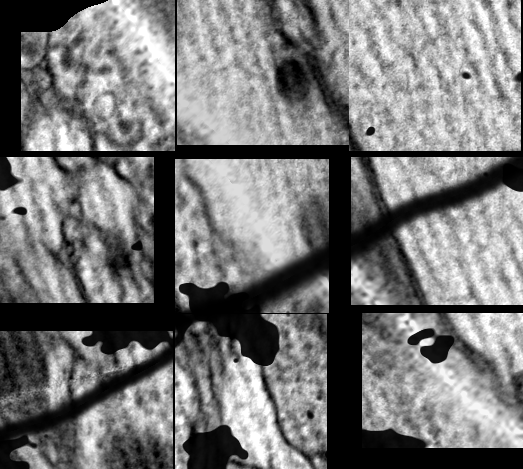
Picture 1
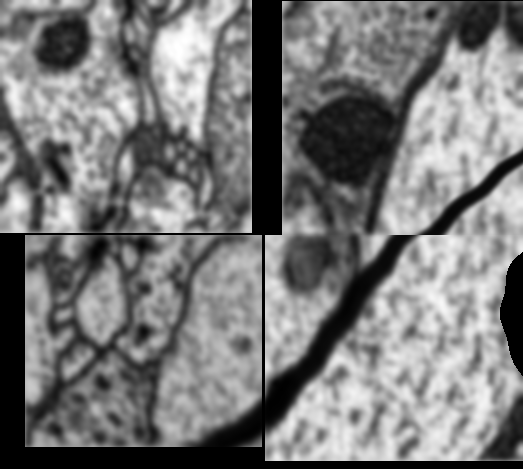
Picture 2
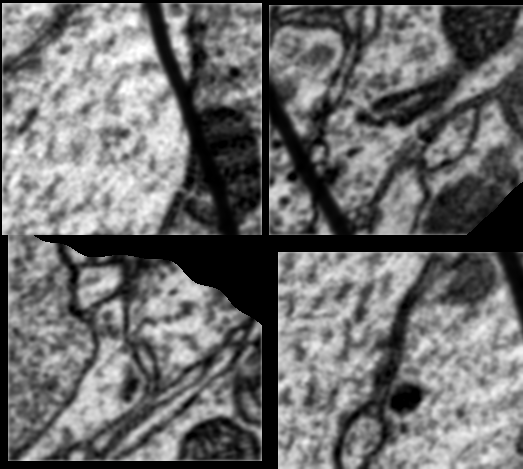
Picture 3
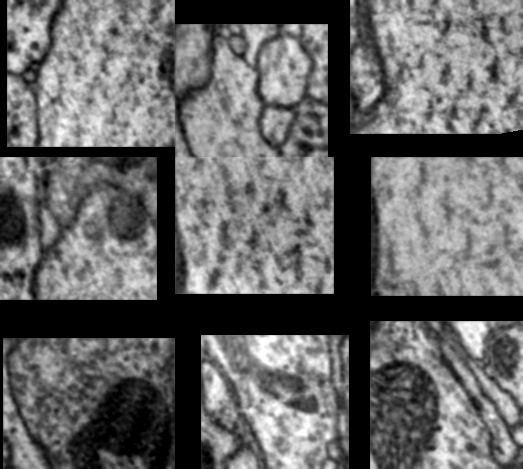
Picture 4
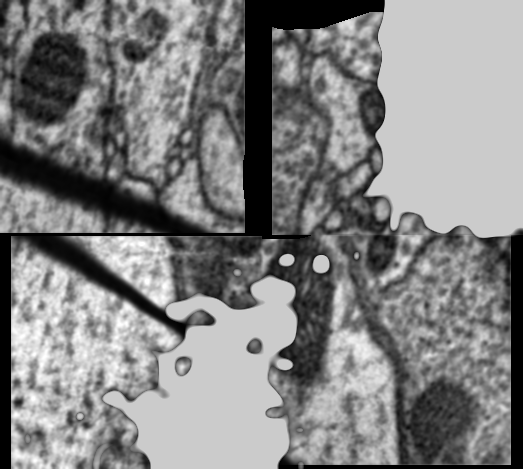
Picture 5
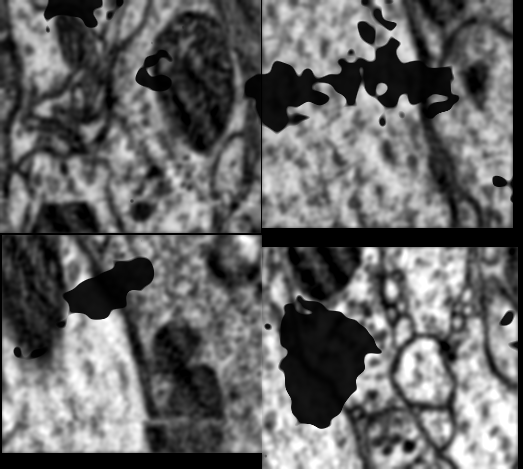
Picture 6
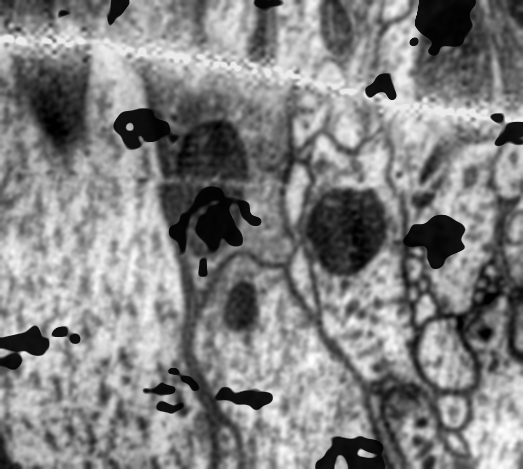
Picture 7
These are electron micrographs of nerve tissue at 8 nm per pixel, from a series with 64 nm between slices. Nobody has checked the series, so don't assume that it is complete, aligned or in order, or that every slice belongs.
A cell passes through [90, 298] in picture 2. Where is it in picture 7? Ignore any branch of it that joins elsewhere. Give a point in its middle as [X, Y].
[443, 358]

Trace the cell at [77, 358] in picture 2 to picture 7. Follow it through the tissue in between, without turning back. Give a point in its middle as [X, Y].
[453, 409]

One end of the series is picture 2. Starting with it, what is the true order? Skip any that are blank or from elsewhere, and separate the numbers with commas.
2, 1, 3, 4, 5, 6, 7

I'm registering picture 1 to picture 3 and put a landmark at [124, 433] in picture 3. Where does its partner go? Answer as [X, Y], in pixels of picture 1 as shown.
[209, 409]

